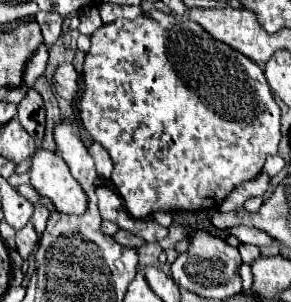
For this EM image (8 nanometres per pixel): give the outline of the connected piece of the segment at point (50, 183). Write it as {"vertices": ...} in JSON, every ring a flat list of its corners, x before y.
{"vertices":[[36,150,30,166,30,182,42,196,54,202,58,212,76,216,86,212,88,196,56,152]]}

